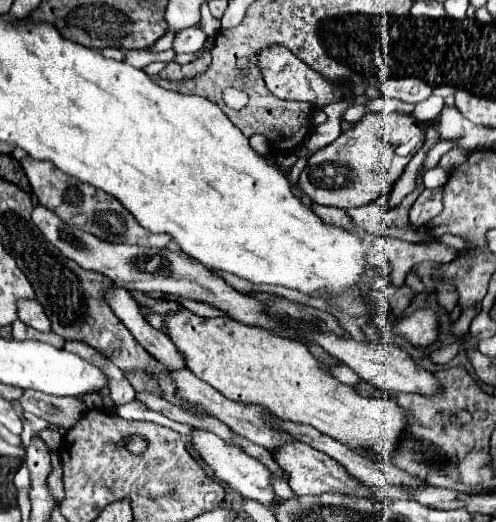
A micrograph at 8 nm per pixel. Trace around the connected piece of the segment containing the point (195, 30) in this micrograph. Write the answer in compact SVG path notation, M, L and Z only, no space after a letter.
M198 26L184 28L184 30L180 30L180 32L174 34L174 46L172 46L172 50L174 52L198 52L204 46L206 38L208 36Z

